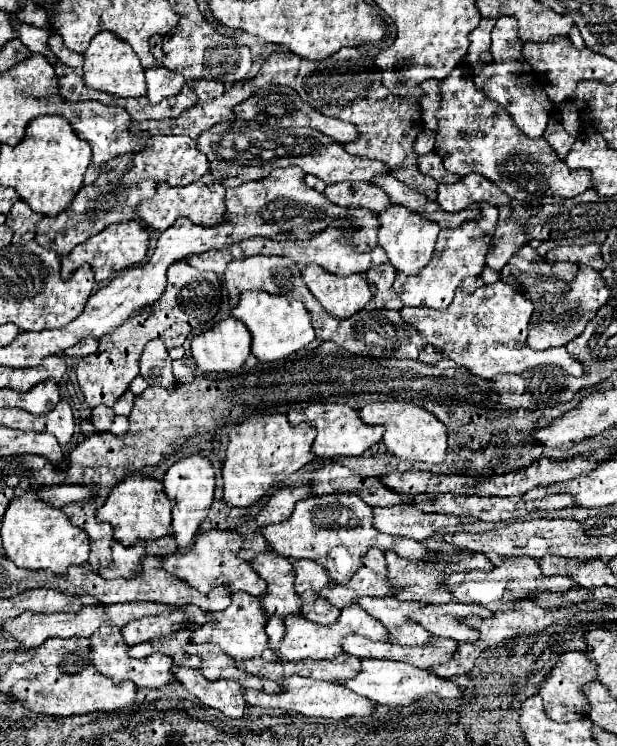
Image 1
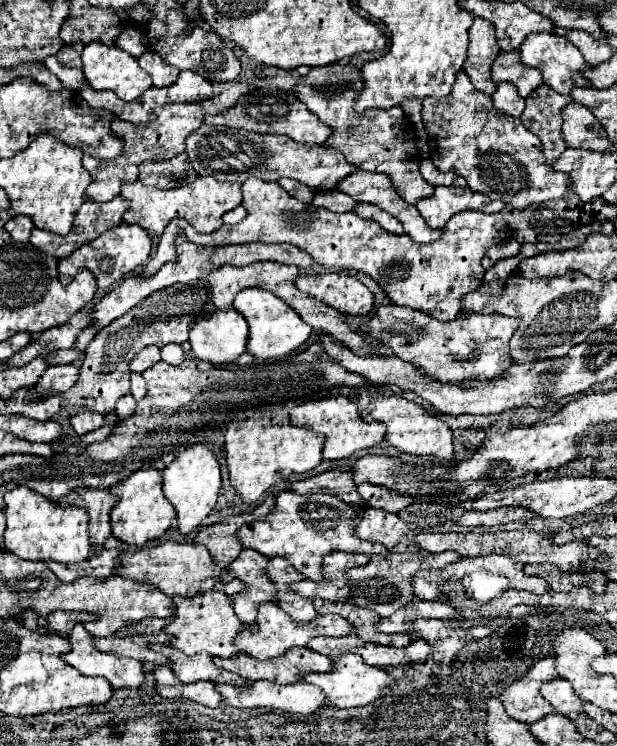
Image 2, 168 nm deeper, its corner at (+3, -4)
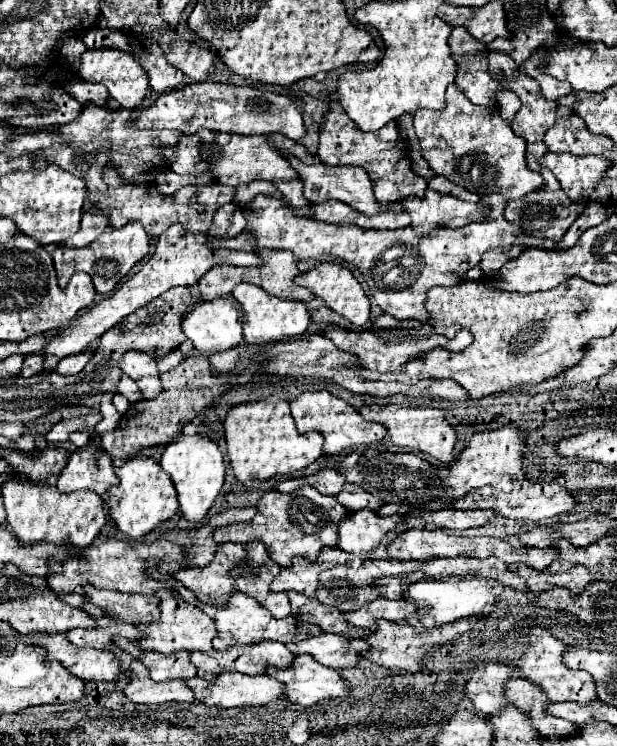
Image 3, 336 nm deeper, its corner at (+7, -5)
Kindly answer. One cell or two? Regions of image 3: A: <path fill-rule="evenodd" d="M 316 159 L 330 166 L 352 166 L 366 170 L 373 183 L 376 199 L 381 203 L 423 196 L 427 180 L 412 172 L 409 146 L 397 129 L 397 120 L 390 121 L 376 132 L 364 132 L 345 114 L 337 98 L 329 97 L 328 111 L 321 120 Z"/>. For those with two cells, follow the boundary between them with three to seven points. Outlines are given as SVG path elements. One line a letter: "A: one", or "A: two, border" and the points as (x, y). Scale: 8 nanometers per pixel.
A: one

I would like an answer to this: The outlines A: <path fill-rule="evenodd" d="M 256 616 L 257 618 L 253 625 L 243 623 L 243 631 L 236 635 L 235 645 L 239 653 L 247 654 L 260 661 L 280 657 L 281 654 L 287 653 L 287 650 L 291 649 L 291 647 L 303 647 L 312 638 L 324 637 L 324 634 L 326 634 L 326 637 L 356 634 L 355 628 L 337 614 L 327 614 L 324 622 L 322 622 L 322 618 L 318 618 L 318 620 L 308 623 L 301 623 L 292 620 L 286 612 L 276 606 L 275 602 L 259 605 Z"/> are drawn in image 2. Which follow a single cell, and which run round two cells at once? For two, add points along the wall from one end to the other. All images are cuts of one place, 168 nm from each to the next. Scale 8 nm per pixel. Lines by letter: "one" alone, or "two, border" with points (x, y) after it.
A: one

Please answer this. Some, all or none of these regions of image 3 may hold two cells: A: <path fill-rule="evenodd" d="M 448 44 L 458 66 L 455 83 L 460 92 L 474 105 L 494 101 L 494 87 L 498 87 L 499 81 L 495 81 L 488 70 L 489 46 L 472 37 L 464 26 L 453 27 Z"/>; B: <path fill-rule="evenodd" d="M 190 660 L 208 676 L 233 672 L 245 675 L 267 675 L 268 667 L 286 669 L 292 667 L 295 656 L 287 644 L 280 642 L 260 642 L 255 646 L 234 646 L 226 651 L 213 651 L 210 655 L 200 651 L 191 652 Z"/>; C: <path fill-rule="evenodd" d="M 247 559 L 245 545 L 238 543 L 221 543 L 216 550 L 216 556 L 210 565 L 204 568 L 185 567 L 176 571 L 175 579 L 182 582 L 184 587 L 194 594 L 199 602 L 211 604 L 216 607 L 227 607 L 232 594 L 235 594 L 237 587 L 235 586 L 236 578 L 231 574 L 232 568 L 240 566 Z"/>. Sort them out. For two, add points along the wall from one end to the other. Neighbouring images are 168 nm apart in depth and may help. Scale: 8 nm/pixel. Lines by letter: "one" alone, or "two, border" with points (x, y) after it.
A: one
B: one
C: one

